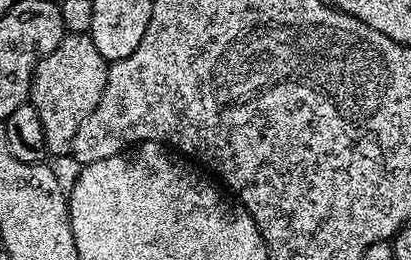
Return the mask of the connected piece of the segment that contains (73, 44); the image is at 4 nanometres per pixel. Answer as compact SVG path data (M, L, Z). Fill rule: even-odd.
M64 33L61 44L49 52L37 64L35 75L31 81L29 104L41 116L41 124L45 128L45 144L52 155L66 155L73 144L73 136L77 136L77 128L85 124L89 112L101 104L101 92L105 92L107 83L107 59L97 52L97 44L93 44L90 33Z

